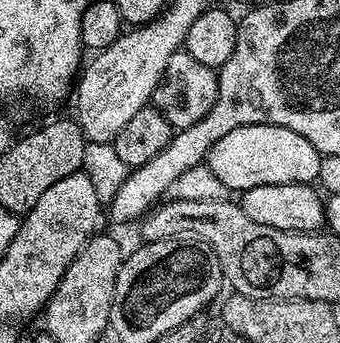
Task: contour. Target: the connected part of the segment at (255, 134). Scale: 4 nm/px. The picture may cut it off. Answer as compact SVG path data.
M243 124L214 142L206 163L229 193L239 194L254 186L315 185L320 179L320 157L320 151L310 146L302 134L286 126Z

